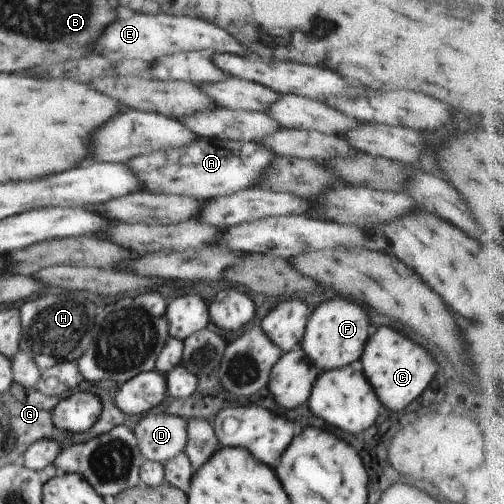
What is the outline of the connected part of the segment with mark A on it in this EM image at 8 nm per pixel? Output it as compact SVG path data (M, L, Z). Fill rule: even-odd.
M198 140L188 146L158 150L150 154L136 155L124 162L124 166L134 173L144 188L152 194L178 194L194 198L212 198L218 194L230 194L254 186L262 172L266 172L268 162L277 155L268 152L261 144L254 142L232 142L232 140Z

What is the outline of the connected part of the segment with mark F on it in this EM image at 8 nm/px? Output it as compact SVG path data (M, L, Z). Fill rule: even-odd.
M339 296L334 300L326 300L315 308L308 317L300 345L318 372L342 368L361 358L373 330L368 318L362 306Z

